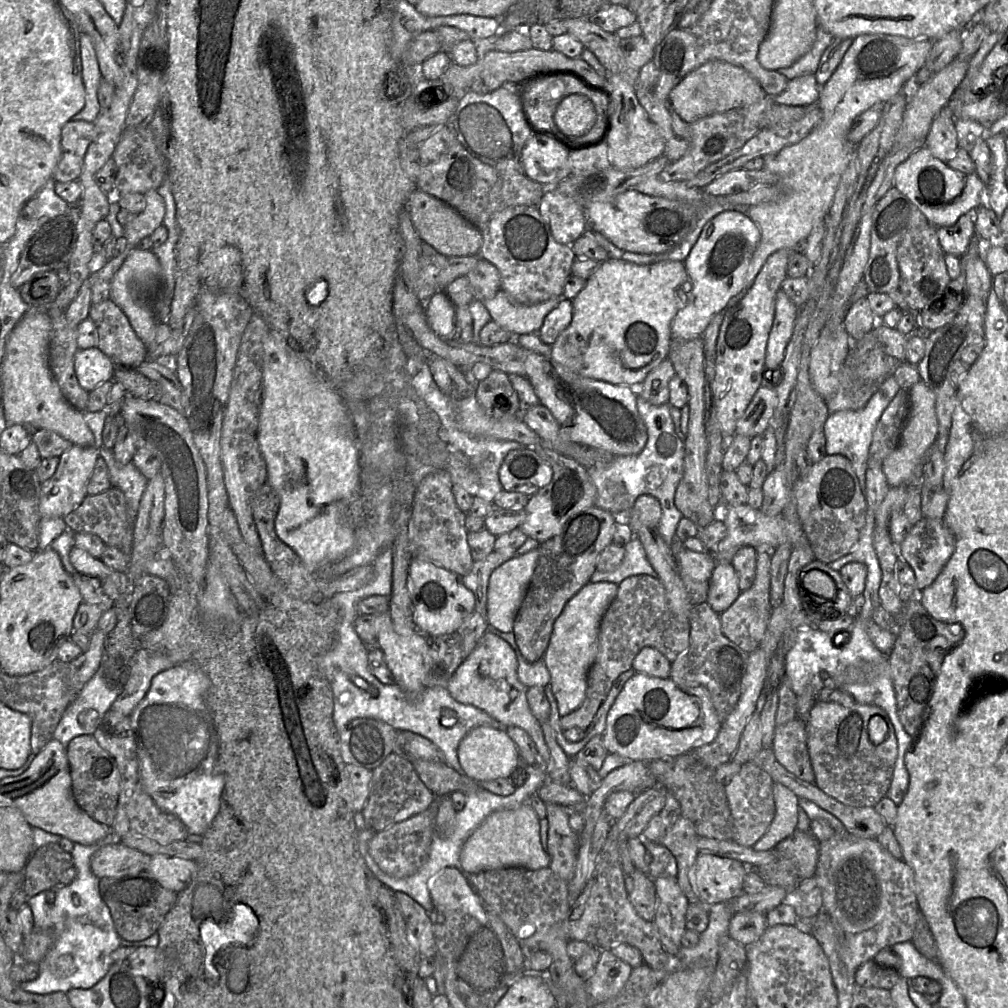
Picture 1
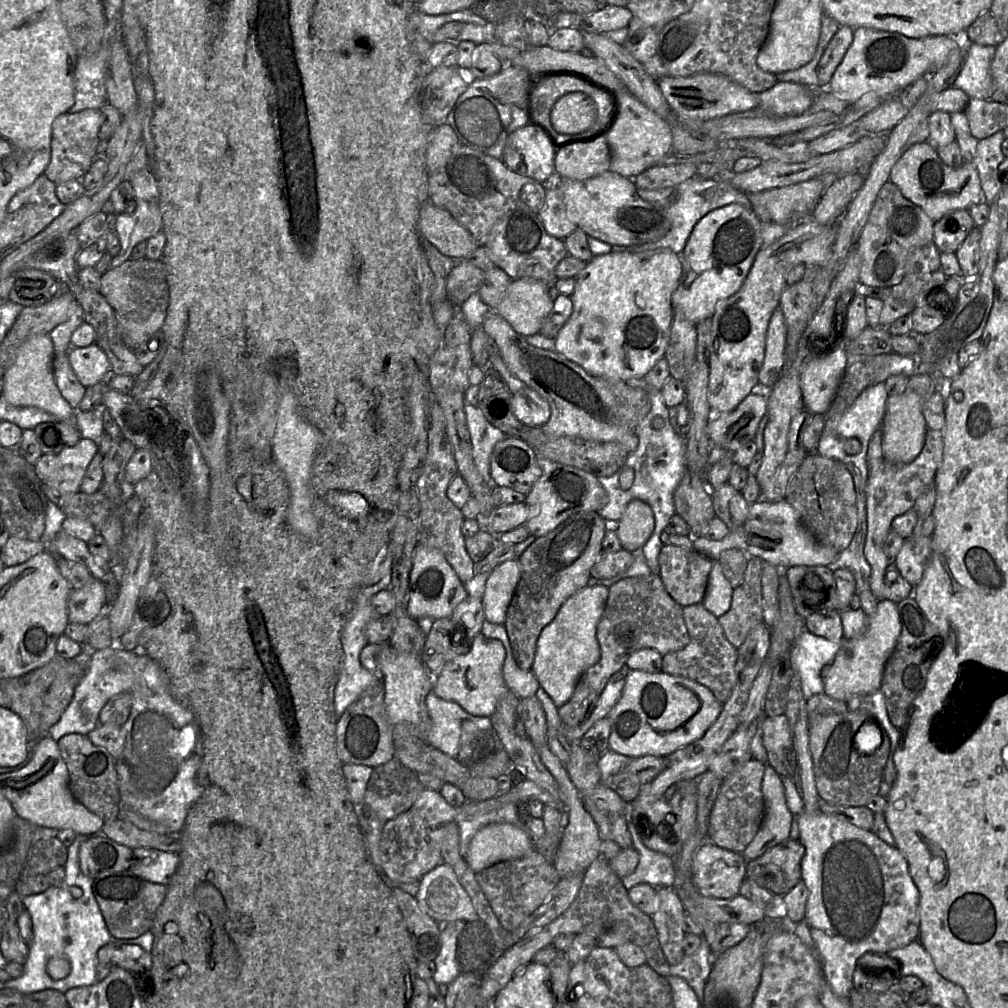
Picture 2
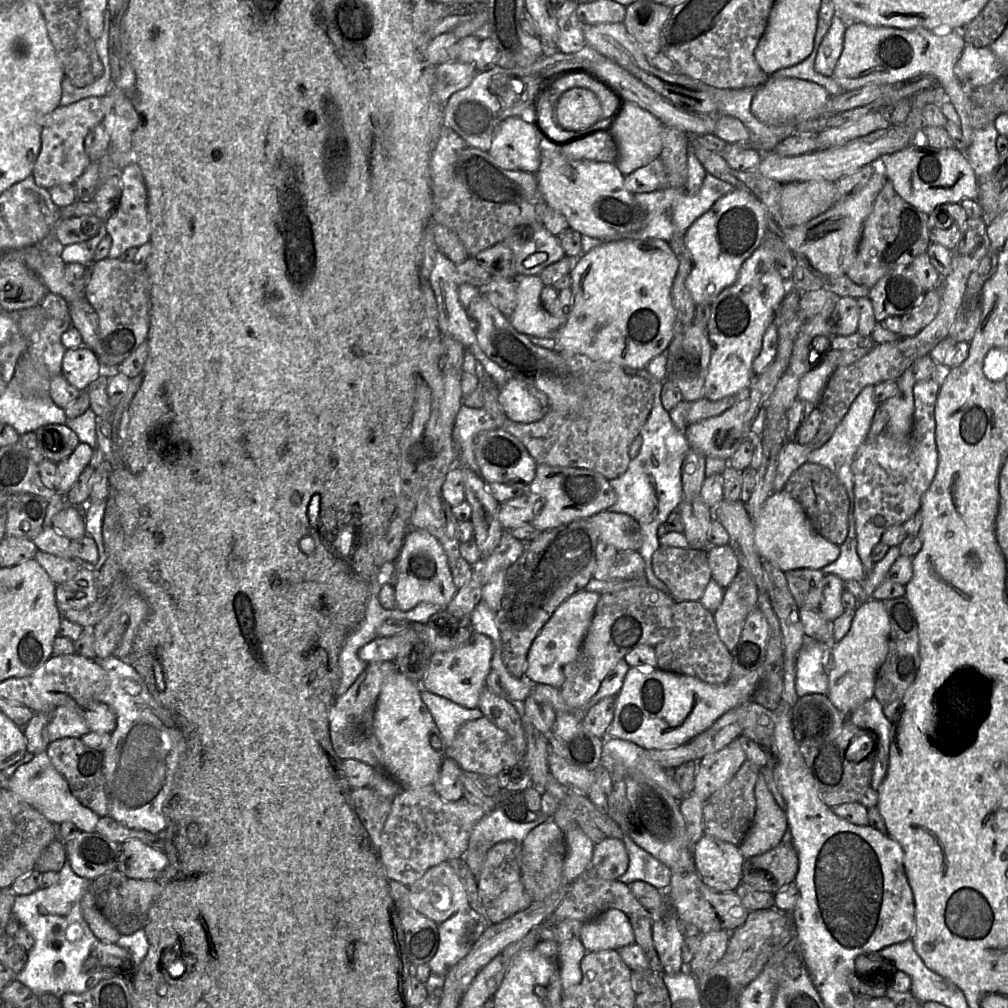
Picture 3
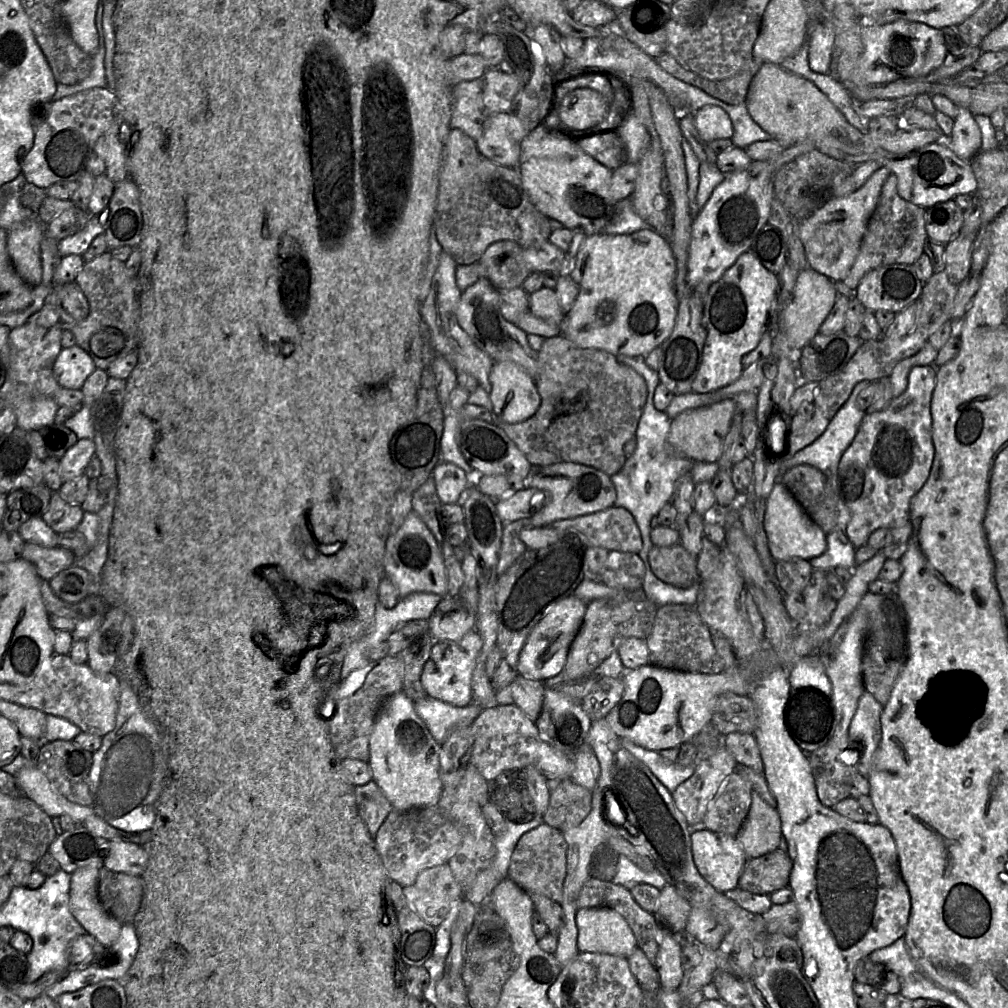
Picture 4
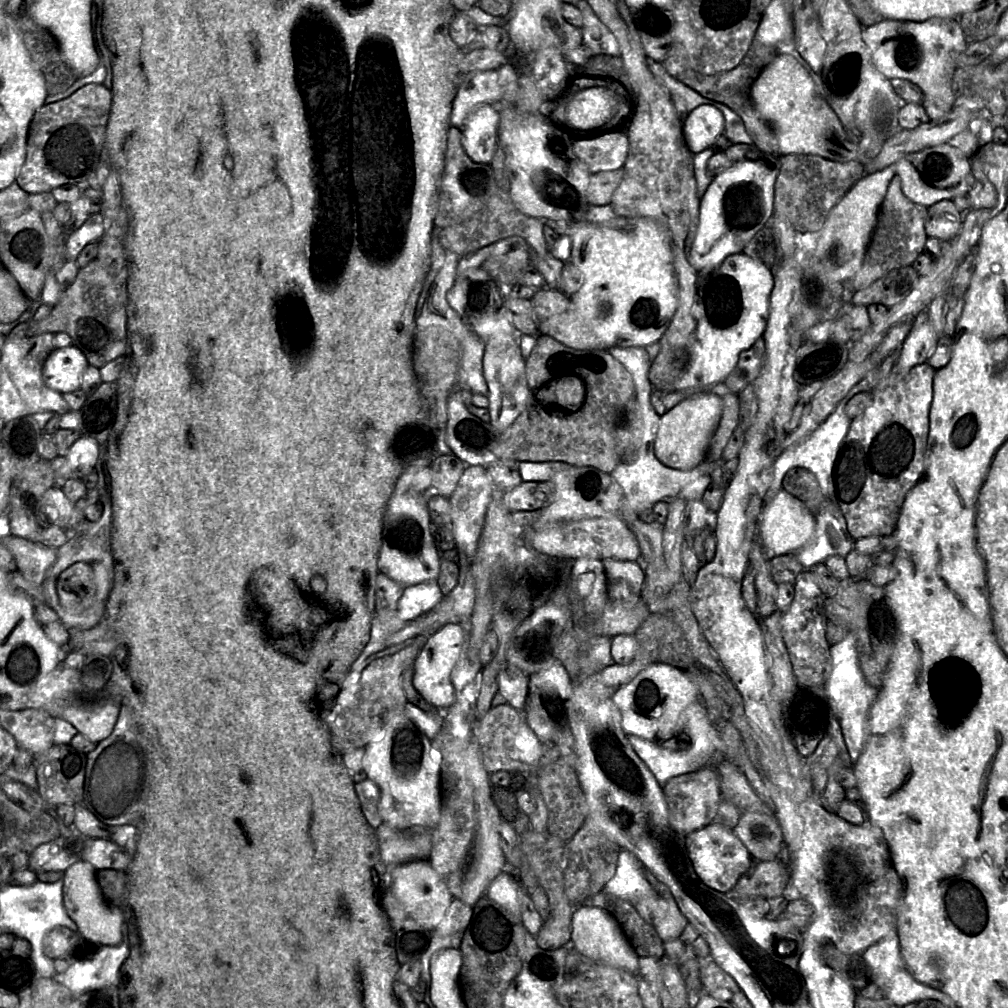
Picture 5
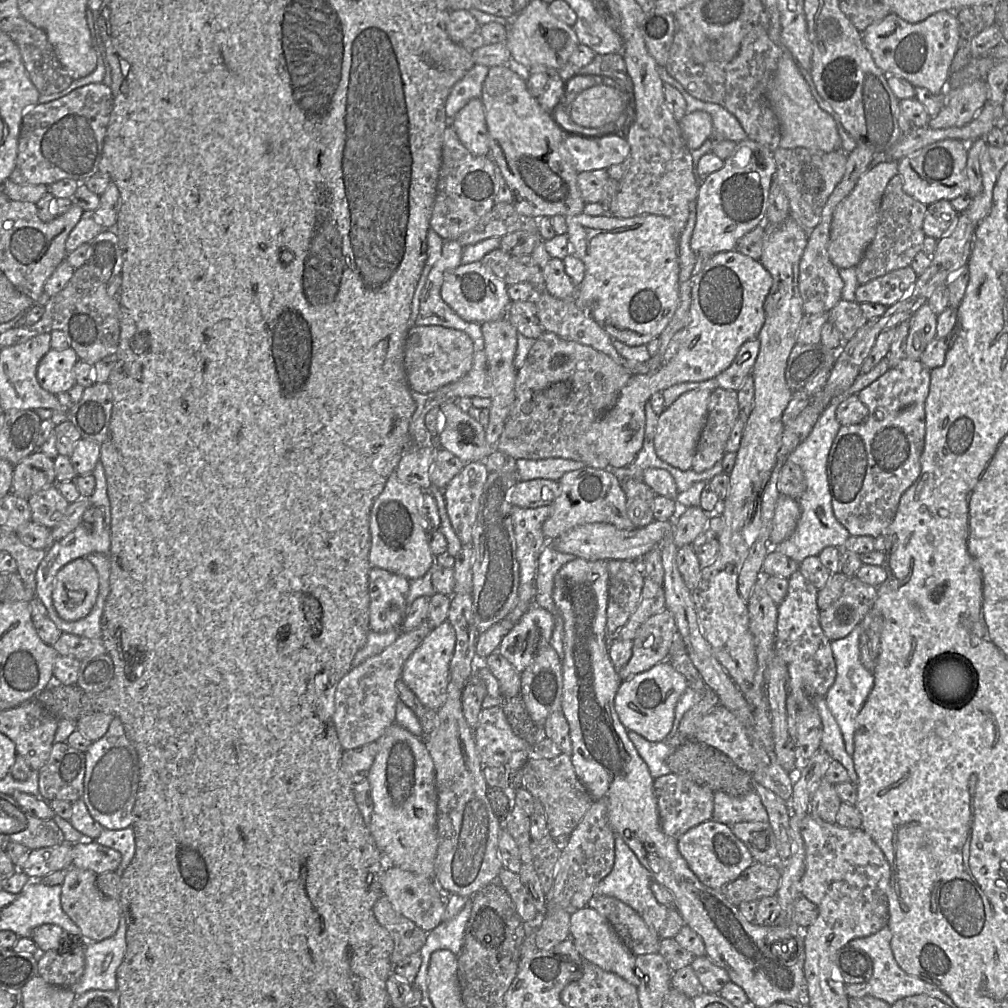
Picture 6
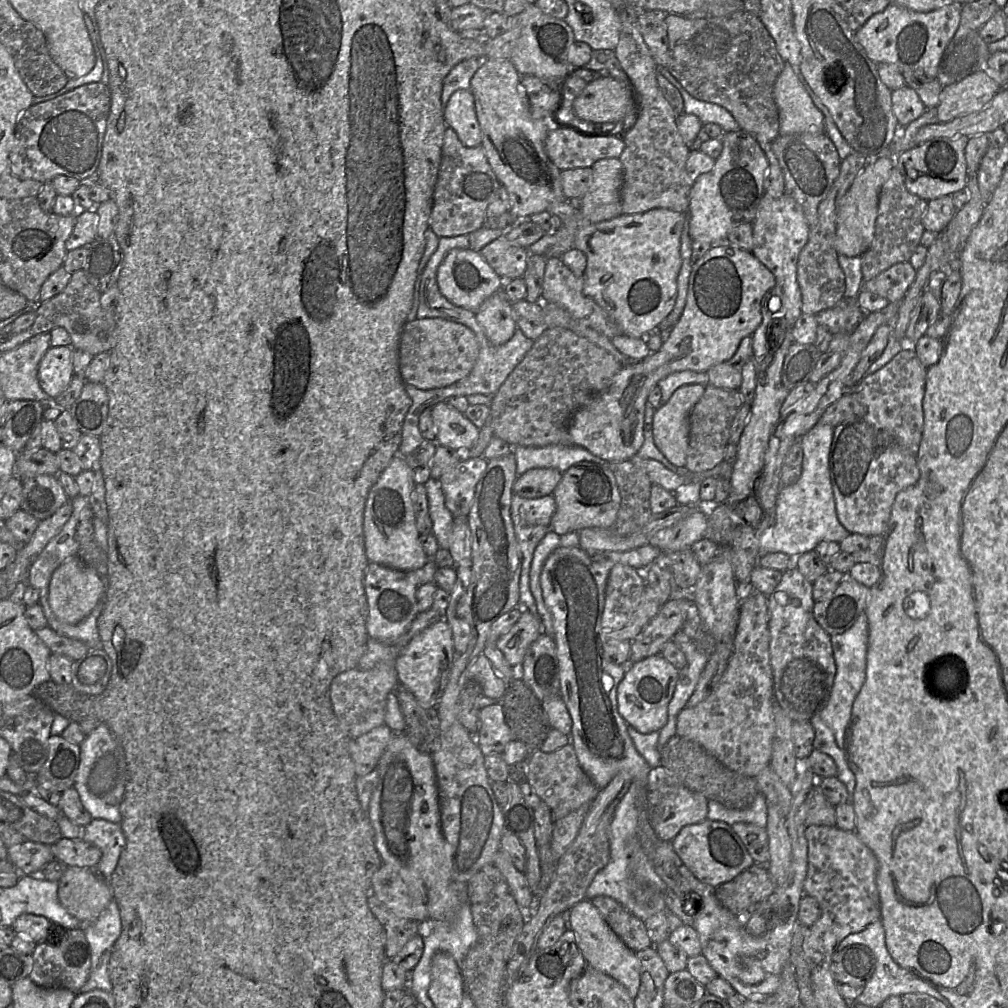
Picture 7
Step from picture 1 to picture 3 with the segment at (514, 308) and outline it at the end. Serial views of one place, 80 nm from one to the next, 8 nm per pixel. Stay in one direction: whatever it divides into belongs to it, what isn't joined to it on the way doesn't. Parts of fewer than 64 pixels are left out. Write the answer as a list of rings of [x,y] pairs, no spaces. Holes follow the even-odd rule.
[[[538,275],[515,277],[517,303],[508,319],[513,327],[526,335],[551,337],[563,325],[541,305],[540,294],[544,283]]]

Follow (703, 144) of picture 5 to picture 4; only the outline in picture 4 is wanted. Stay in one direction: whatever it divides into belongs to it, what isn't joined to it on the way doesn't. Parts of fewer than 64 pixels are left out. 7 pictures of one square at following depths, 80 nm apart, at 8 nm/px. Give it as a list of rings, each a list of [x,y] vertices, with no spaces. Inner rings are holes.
[[[705,105],[692,116],[699,136],[706,143],[715,139],[732,138],[733,124],[729,115],[722,108]]]

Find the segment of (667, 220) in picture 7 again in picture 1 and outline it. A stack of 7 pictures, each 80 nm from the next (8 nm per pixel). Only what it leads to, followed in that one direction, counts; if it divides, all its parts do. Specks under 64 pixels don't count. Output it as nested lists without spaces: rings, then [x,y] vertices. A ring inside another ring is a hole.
[[[608,258],[586,279],[585,286],[572,299],[570,324],[559,334],[549,356],[571,371],[587,378],[637,388],[647,373],[668,357],[670,326],[678,311],[679,290],[688,282],[684,263],[664,260],[639,265]]]

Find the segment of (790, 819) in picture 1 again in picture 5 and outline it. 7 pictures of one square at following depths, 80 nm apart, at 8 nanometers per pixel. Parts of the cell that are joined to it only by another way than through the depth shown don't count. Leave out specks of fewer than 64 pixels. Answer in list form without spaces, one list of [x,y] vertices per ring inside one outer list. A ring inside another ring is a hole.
[[[745,812],[733,833],[754,860],[769,861],[780,858],[784,837],[775,812]]]

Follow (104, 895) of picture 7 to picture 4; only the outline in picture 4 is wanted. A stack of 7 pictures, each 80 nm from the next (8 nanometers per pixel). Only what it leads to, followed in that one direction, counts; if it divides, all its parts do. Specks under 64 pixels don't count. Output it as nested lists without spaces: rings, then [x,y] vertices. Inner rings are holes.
[[[87,866],[71,874],[69,909],[85,931],[107,948],[119,938],[122,924],[104,909],[99,900],[98,873],[99,868]]]

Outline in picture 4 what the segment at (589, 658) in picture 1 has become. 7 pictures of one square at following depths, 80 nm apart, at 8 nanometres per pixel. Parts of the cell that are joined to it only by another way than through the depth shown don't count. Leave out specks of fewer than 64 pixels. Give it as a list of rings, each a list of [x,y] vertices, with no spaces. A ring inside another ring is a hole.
[[[571,596],[558,602],[533,628],[518,661],[518,673],[526,678],[545,681],[559,675],[566,664],[570,646],[583,623],[588,603]]]

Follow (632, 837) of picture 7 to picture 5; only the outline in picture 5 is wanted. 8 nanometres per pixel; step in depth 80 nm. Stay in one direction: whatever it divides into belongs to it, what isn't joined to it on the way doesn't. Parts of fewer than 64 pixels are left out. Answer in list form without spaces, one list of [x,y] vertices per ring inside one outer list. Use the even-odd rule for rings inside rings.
[[[627,849],[620,850],[616,872],[603,890],[634,905],[656,893],[644,875],[642,862]]]

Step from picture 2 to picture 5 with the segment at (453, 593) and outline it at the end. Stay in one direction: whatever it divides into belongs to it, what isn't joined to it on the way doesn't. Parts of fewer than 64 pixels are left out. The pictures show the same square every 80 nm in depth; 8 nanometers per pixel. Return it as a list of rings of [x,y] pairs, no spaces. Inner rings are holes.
[[[394,492],[386,506],[378,568],[405,588],[425,582],[437,582],[439,576],[440,556],[429,531],[427,497],[428,493]]]

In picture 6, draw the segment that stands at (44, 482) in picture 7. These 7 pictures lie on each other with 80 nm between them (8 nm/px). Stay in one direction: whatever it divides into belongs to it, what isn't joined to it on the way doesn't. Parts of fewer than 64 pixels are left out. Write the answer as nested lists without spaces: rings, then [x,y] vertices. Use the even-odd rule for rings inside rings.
[[[56,484],[33,494],[27,502],[31,511],[31,521],[49,529],[58,524],[69,505]]]

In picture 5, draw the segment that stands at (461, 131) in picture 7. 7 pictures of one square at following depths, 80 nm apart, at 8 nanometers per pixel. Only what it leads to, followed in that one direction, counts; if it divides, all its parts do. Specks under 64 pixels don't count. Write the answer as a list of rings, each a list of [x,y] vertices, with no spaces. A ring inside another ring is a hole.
[[[483,105],[469,116],[462,130],[462,145],[472,160],[490,164],[498,150],[497,106]]]

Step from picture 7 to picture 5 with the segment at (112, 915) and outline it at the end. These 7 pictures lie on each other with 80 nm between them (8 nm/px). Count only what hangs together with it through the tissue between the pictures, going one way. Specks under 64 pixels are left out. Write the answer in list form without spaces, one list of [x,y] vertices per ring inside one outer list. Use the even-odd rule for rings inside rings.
[[[125,921],[121,925],[121,935],[122,939],[118,945],[98,945],[94,955],[80,956],[80,960],[72,960],[68,969],[56,974],[54,979],[70,980],[73,983],[76,983],[76,980],[82,980],[78,988],[71,990],[73,998],[90,990],[117,987],[119,969],[130,953],[128,926]]]

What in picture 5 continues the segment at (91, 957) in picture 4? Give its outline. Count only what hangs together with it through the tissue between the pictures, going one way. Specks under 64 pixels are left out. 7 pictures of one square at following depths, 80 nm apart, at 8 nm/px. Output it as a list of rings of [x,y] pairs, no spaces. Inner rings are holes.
[[[54,927],[43,938],[44,954],[51,959],[78,959],[73,954],[90,957],[92,950],[98,947],[82,937],[80,932],[72,931],[66,927]]]

